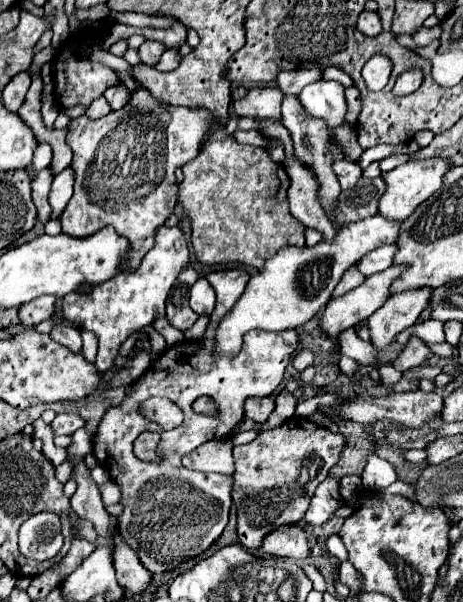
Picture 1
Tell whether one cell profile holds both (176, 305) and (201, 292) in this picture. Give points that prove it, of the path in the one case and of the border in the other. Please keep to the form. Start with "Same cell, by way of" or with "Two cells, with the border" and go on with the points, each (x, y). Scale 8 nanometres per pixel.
Two cells, with the border (198, 316), (198, 314), (191, 308), (189, 300), (191, 288), (195, 285), (195, 282), (200, 278)

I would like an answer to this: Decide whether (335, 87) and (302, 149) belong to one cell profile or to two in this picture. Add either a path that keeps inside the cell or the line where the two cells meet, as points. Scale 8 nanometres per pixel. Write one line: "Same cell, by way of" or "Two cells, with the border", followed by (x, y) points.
Two cells, with the border (299, 95), (299, 100), (302, 100), (305, 110), (326, 121), (327, 126), (330, 126), (332, 131)

